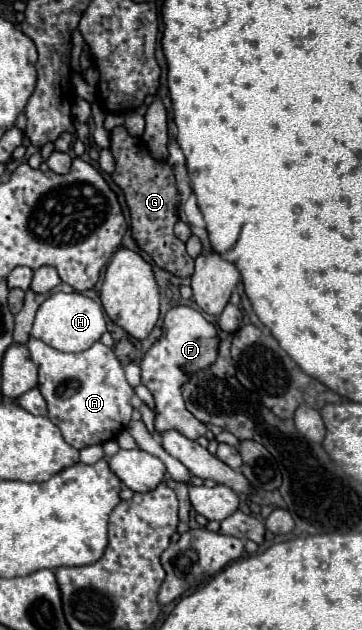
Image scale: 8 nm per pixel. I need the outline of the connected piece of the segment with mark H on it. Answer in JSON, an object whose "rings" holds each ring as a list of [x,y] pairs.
{"rings":[[[63,291],[53,293],[39,305],[31,329],[31,335],[35,339],[45,341],[47,345],[59,351],[85,351],[95,341],[99,341],[103,333],[105,333],[105,317],[101,305],[95,303],[91,297],[85,297],[83,293],[63,293]]]}

